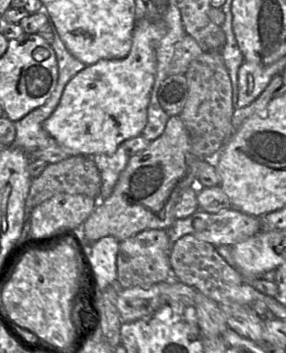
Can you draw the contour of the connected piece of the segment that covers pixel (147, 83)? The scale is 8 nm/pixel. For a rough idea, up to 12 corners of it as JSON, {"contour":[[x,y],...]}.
{"contour":[[161,24],[69,81],[45,132],[69,156],[141,135]]}

